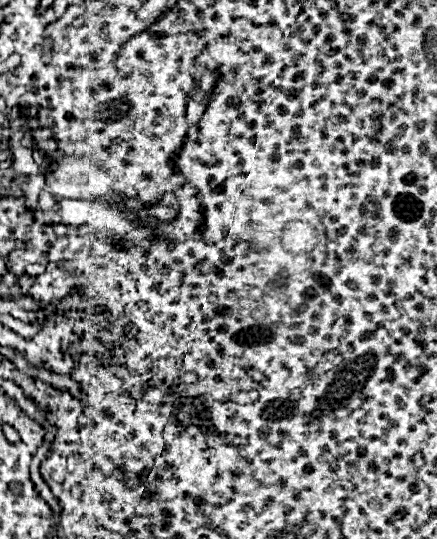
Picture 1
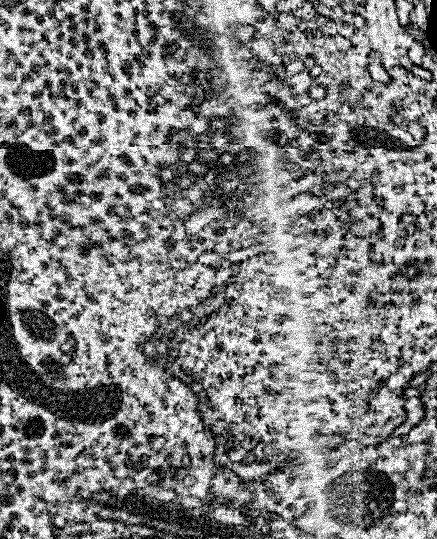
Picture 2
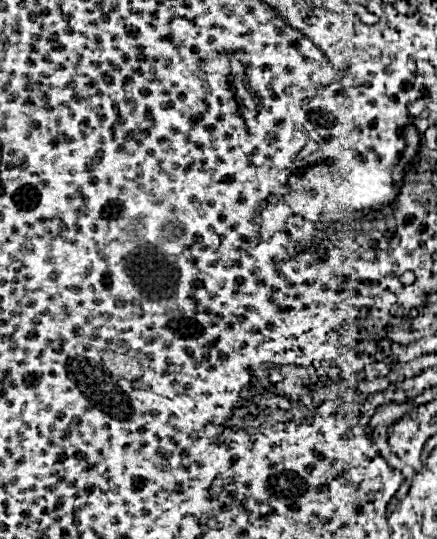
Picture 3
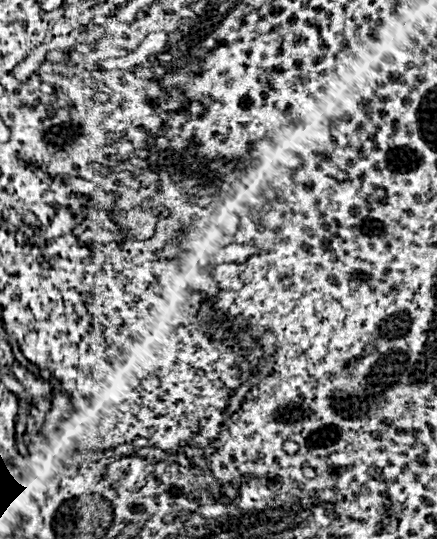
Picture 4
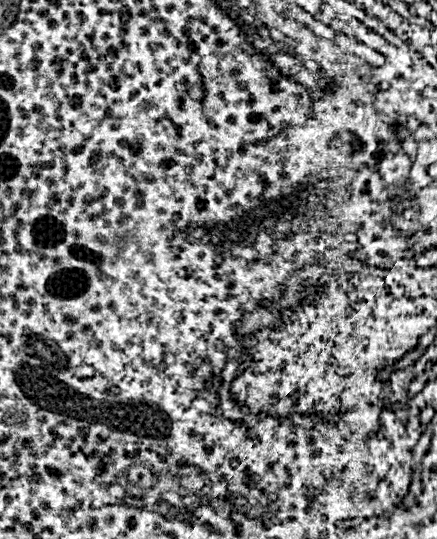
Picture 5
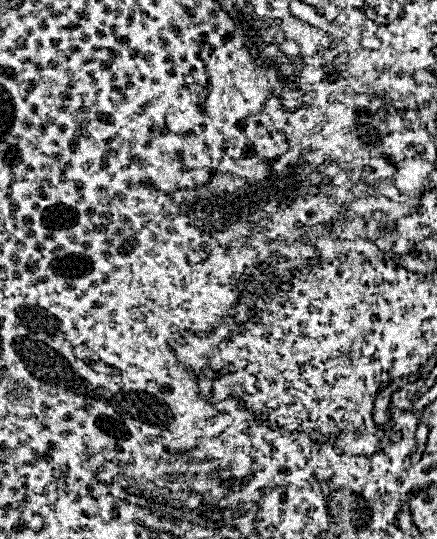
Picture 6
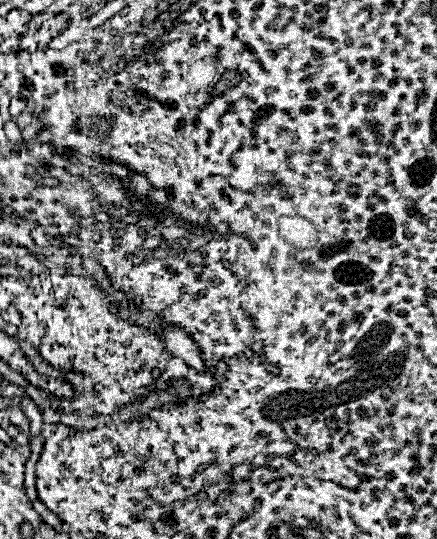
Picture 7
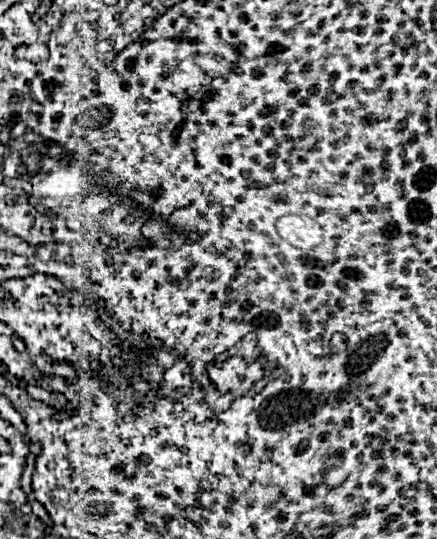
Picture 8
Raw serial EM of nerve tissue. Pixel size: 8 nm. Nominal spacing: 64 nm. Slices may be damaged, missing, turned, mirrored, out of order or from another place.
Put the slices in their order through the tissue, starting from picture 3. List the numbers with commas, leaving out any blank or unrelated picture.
3, 1, 8, 7, 5, 6, 4, 2

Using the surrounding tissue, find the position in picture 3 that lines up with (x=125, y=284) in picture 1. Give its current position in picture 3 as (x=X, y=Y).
(x=315, y=293)

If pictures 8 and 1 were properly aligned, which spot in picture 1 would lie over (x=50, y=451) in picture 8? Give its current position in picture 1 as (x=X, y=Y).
(x=59, y=439)

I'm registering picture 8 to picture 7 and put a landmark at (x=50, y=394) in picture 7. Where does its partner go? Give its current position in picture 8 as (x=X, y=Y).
(x=43, y=396)

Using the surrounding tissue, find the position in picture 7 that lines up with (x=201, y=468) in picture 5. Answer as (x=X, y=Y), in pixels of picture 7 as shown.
(x=230, y=452)

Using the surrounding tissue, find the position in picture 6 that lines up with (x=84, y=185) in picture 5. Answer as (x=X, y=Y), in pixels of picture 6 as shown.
(x=96, y=175)

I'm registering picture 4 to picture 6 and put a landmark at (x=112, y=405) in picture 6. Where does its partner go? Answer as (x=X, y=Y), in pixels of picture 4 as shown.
(x=321, y=415)

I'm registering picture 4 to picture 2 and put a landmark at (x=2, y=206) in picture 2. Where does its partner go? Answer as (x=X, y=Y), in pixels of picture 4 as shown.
(x=432, y=204)

